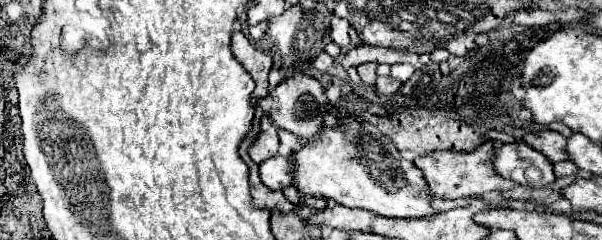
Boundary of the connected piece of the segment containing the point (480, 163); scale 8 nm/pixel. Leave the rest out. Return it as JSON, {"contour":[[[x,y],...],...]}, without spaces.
{"contour":[[[488,140],[482,146],[478,146],[474,152],[432,152],[426,156],[420,156],[414,160],[416,168],[422,170],[432,196],[434,198],[464,198],[464,196],[482,196],[486,192],[502,192],[512,190],[516,184],[512,180],[506,180],[496,174],[494,170],[494,154],[502,148],[502,142]]]}

